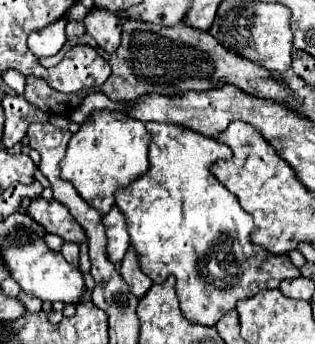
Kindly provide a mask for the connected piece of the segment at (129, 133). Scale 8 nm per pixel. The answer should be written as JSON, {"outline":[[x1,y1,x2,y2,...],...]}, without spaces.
{"outline":[[93,111,69,141,67,155,59,163,61,177,73,183,77,193,101,215,105,215,115,203,113,193,149,169,149,143,151,137,145,123,129,117,125,111]]}

